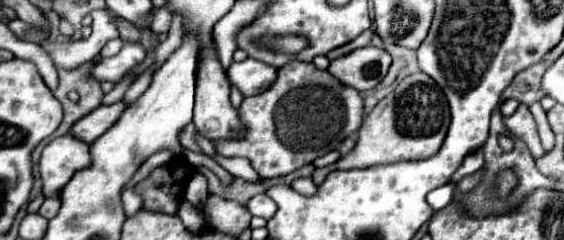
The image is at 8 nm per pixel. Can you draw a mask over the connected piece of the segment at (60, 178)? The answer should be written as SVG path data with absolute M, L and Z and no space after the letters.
M72 134L54 138L40 158L40 176L44 182L44 196L60 196L62 188L70 182L74 172L88 168L90 144L84 144Z

